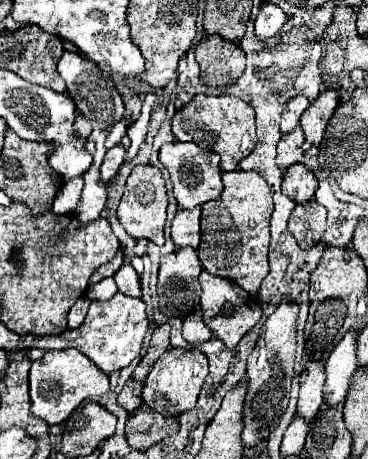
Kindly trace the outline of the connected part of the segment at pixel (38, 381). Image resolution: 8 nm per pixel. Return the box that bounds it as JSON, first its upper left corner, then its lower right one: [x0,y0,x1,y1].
[29,349,109,425]

